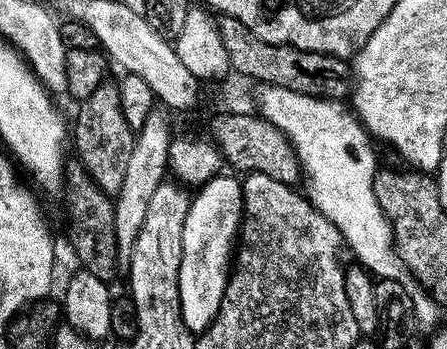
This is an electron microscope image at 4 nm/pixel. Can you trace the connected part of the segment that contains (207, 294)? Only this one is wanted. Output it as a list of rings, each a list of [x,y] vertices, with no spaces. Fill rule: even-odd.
[[[219,176],[193,195],[181,241],[180,302],[182,318],[191,333],[202,333],[217,316],[229,278],[230,265],[241,227],[243,192],[237,177]]]

